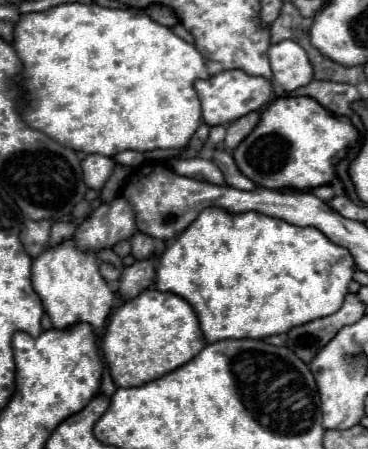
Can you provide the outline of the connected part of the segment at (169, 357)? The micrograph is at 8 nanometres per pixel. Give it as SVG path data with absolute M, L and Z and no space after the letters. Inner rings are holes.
M145 289L117 307L103 335L103 355L117 387L135 387L153 381L191 361L203 345L207 345L207 341L191 305L175 293L157 289Z

